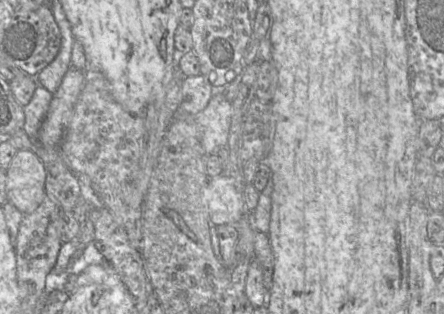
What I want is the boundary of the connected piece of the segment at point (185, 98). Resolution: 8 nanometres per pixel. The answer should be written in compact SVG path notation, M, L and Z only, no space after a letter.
M203 75L185 76L181 82L183 115L196 116L203 111L212 97L212 86Z

